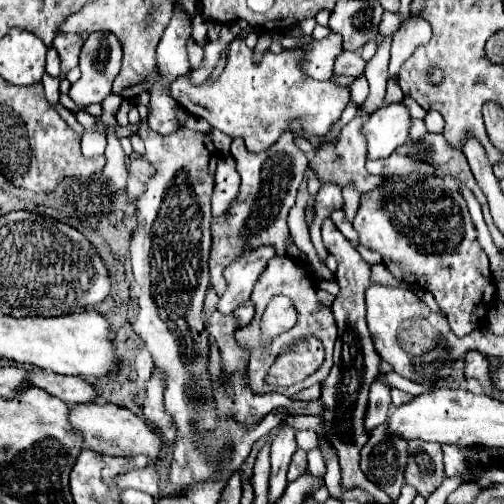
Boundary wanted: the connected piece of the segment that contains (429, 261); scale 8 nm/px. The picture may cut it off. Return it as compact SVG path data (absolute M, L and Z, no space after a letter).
M391 176L381 188L361 194L361 204L353 228L359 234L357 244L377 252L383 258L385 268L397 280L407 282L409 286L419 284L423 290L431 292L445 312L453 332L457 336L465 336L467 330L473 332L475 328L479 328L479 322L485 318L485 308L489 310L495 302L495 284L489 268L489 258L477 242L477 230L469 218L463 196L451 188L445 188L443 184L445 182L439 176Z

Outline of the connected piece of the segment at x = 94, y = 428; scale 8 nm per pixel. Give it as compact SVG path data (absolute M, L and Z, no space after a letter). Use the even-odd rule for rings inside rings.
M77 404L69 410L69 424L73 430L77 430L83 436L83 446L91 448L99 454L109 456L135 456L135 454L147 454L149 458L157 458L161 450L161 438L159 434L145 424L141 418L137 418L127 408L119 408L115 404Z

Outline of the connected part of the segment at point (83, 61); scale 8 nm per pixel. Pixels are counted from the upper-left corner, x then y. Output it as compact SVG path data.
M91 32L83 44L81 58L79 58L81 78L71 86L69 96L81 106L103 102L105 96L111 94L111 84L121 68L121 58L123 58L123 52L121 52L121 44L117 36L113 36L111 32Z

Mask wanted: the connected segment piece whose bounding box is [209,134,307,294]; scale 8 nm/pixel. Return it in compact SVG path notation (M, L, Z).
M289 134L281 136L277 144L273 144L267 152L261 154L247 152L243 140L237 138L231 144L231 154L237 160L237 172L241 176L241 190L239 190L241 200L229 210L229 216L219 218L211 226L213 246L211 246L209 270L211 270L211 284L217 290L217 294L223 294L227 290L227 282L223 276L225 266L231 264L241 252L245 252L245 248L271 244L277 248L277 254L285 254L285 240L289 234L287 216L295 204L295 196L307 168L307 156L295 146L295 138Z

